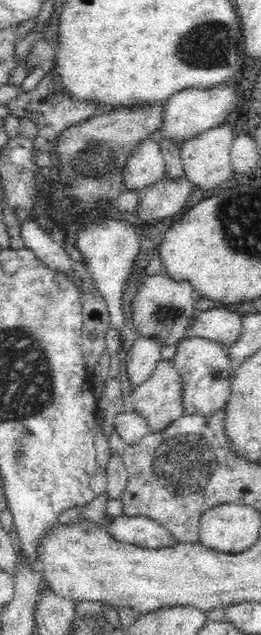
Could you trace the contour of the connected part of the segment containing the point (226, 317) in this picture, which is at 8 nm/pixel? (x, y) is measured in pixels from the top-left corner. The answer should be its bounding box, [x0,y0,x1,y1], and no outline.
[188,307,242,347]

